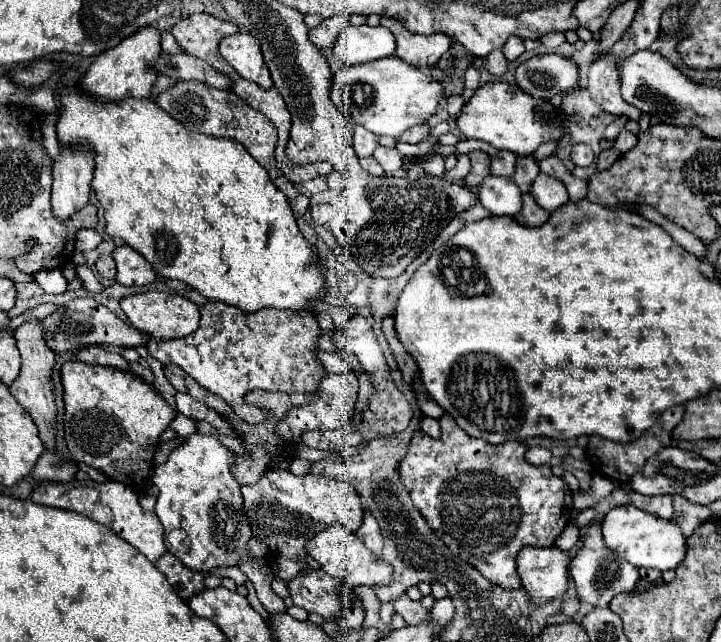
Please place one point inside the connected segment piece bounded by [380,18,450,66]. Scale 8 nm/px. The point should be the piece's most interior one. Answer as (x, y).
(417, 50)

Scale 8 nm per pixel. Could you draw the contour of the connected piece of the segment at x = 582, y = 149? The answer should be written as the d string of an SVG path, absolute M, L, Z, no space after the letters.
M576 144L576 146L572 148L570 158L572 158L572 162L574 162L576 166L590 166L592 160L594 160L594 154L592 154L590 146L586 146L586 144Z

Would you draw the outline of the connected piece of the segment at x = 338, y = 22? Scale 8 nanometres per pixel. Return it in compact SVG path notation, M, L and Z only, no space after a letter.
M332 16L332 18L326 18L320 26L312 28L308 32L308 38L310 42L316 46L316 48L332 48L338 34L348 26L348 20L344 16Z

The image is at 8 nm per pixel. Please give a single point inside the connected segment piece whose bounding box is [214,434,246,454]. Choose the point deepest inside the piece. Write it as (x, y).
(232, 442)

